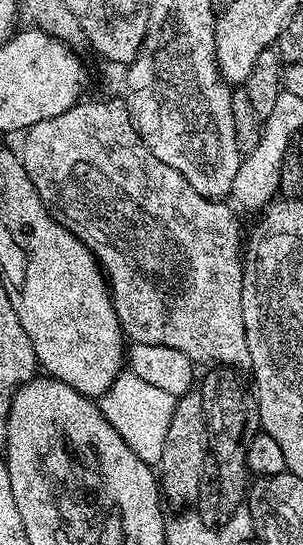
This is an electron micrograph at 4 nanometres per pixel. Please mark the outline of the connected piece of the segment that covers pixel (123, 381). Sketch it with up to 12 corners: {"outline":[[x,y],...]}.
{"outline":[[122,371],[98,398],[110,427],[159,466],[176,398]]}

